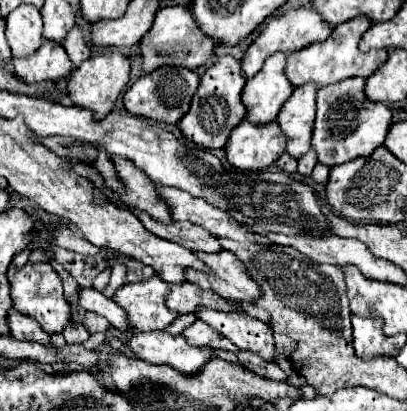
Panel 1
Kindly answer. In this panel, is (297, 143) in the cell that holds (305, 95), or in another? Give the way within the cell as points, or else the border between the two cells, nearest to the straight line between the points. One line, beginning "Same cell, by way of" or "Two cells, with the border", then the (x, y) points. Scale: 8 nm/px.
Same cell, by way of (301, 130), (301, 142)

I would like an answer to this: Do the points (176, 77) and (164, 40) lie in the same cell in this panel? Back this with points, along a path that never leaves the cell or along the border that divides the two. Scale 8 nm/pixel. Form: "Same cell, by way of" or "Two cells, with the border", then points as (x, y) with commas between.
Two cells, with the border (143, 75), (151, 74), (152, 72), (154, 72), (154, 70), (159, 70), (163, 67), (182, 67), (196, 72)

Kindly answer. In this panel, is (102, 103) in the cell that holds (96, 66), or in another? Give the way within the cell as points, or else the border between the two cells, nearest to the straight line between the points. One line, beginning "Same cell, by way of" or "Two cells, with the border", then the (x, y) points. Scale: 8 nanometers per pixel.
Same cell, by way of (104, 97)

